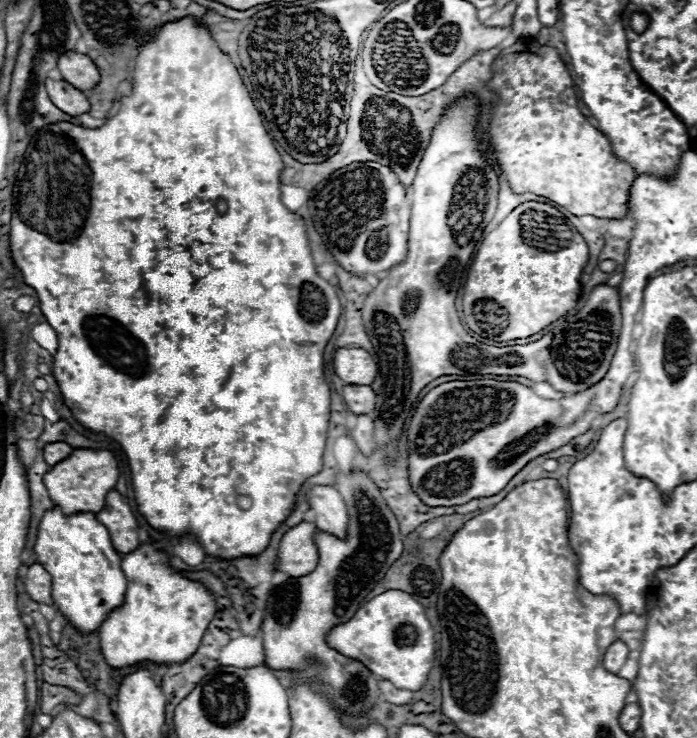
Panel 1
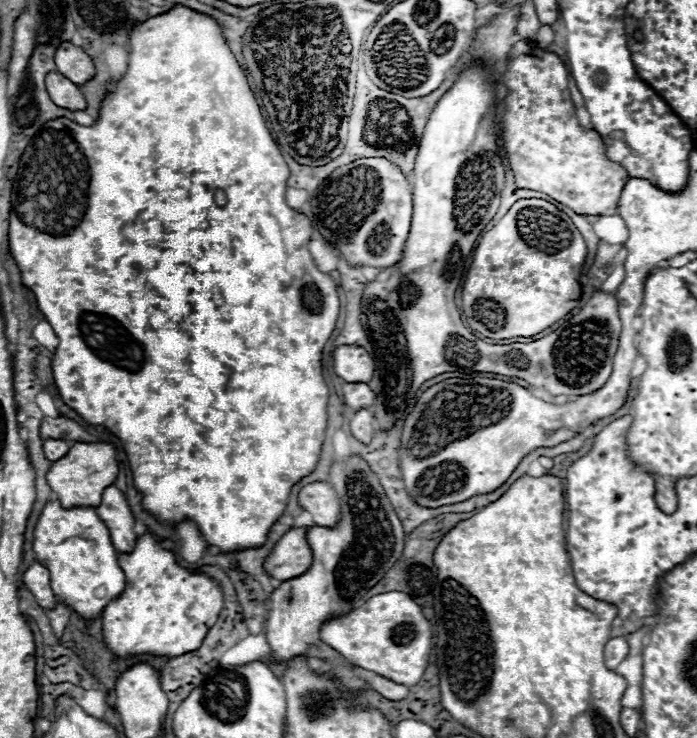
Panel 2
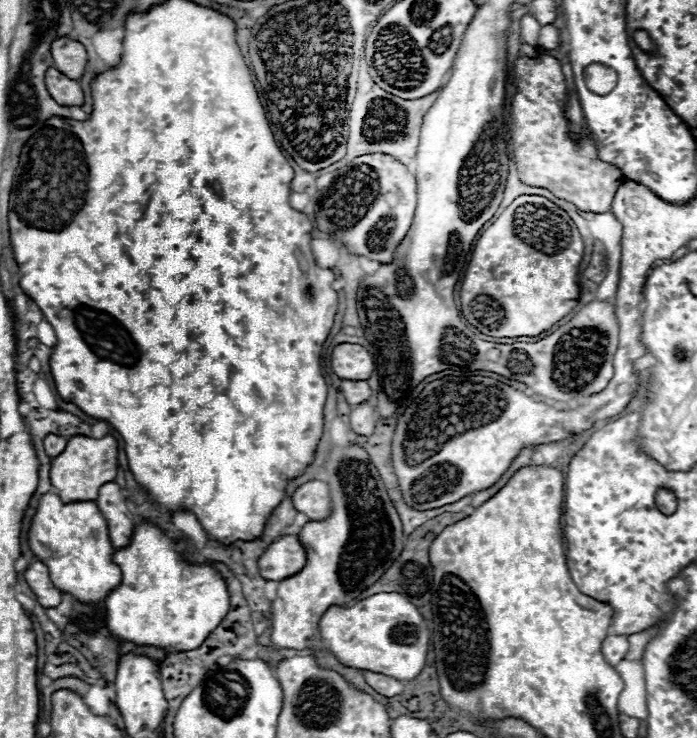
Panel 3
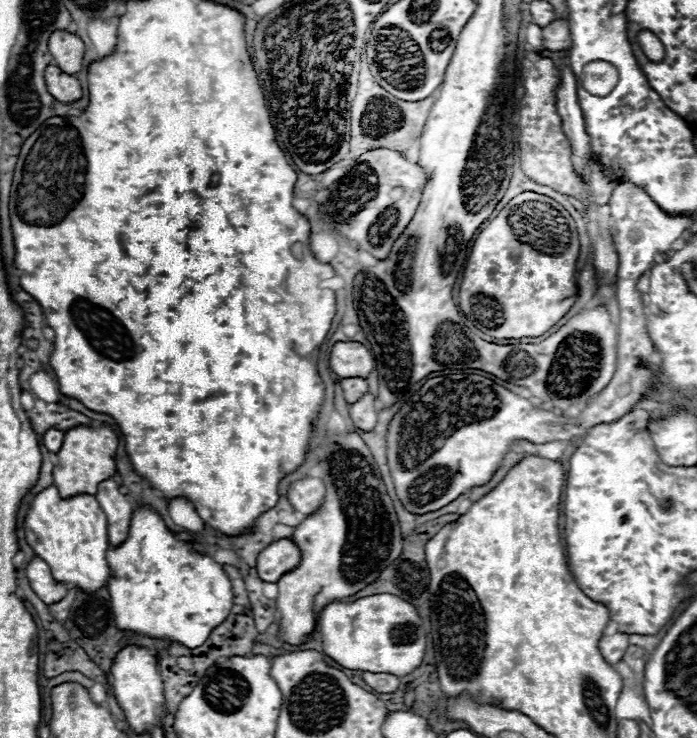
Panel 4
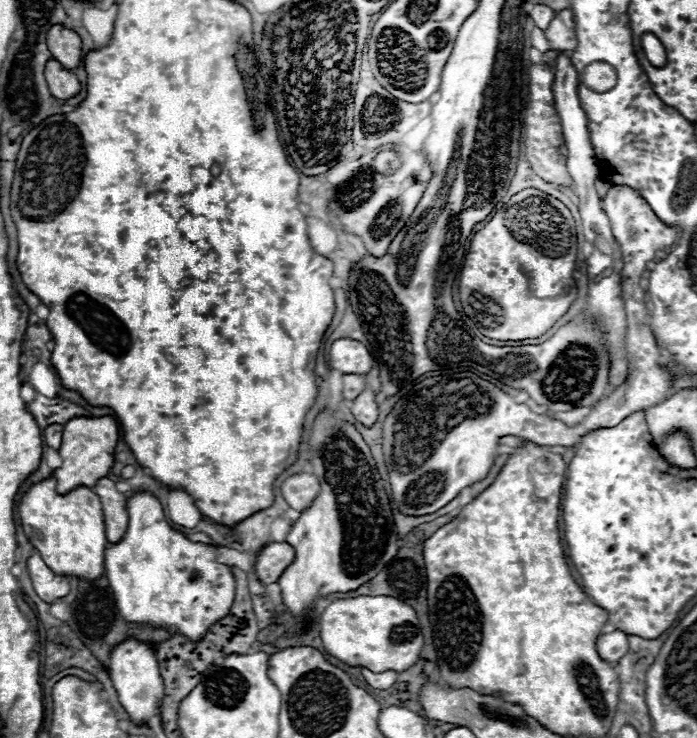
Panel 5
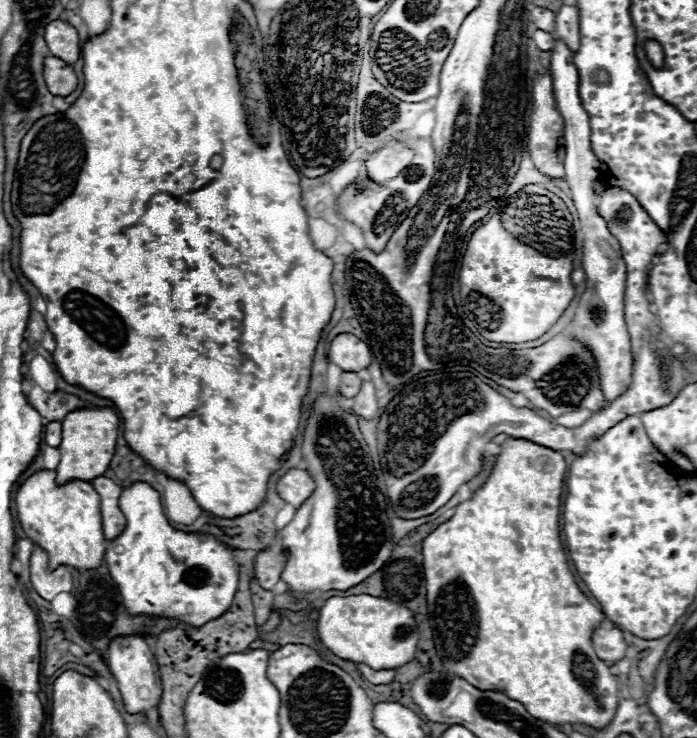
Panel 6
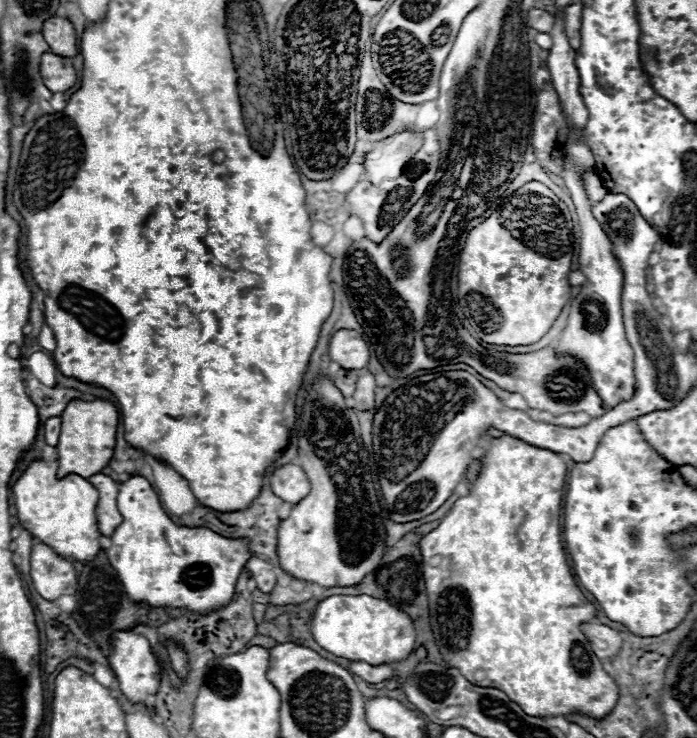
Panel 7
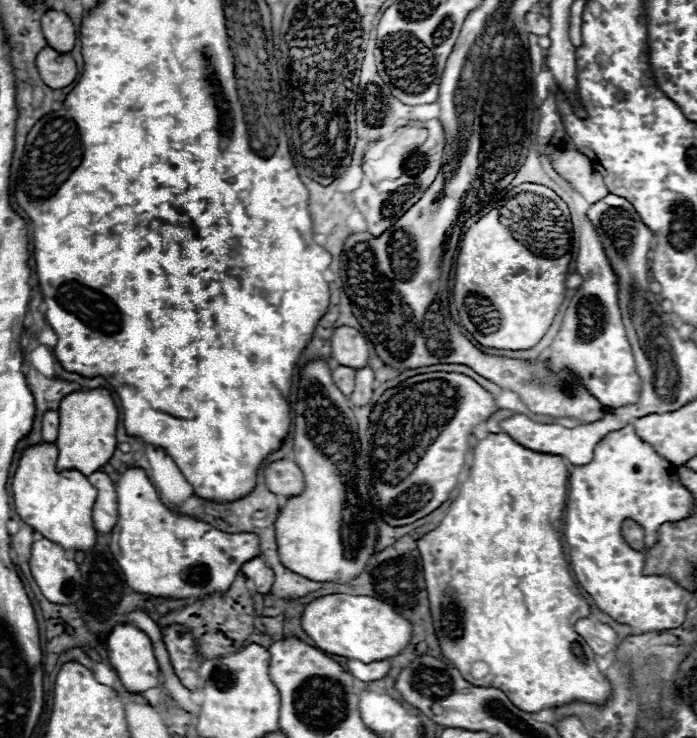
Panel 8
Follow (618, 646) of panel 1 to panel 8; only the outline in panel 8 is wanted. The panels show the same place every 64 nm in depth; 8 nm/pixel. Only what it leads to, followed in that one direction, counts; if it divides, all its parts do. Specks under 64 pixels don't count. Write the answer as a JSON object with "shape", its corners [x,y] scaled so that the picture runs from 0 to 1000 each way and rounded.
{"shape":[[[835,837],[826,843],[826,856],[841,867],[841,873],[858,886],[869,889],[887,875],[887,859],[855,837]]]}

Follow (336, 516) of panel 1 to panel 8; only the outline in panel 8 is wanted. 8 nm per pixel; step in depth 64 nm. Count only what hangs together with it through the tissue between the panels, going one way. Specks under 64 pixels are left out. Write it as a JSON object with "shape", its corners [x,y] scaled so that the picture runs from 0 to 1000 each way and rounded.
{"shape":[[[399,623],[382,631],[382,659],[396,672],[419,675],[436,667],[436,642],[419,623]]]}

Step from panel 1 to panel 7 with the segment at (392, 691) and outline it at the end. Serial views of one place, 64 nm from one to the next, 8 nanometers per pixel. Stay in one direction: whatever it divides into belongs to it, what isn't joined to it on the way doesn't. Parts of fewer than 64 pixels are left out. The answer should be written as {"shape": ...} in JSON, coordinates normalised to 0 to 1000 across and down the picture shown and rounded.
{"shape":[[[505,897],[502,900],[502,908],[508,913],[514,913],[519,921],[525,924],[534,924],[534,927],[542,927],[542,924],[551,924],[557,919],[562,919],[562,902],[531,902],[525,897]]]}

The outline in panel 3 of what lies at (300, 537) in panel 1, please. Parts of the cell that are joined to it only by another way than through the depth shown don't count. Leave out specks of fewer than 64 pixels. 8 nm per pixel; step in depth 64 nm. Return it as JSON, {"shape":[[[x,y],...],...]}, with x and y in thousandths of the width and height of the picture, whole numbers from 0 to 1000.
{"shape":[[[428,724],[402,726],[370,759],[376,783],[396,789],[428,778],[436,770],[436,764],[439,764],[439,745]]]}

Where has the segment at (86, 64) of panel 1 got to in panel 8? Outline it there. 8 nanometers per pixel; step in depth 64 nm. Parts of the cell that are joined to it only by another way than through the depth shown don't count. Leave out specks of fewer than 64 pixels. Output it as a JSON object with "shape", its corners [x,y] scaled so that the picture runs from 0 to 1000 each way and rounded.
{"shape":[[[66,16],[66,22],[60,22],[60,41],[72,65],[89,73],[103,70],[109,57],[109,38],[92,16]]]}

